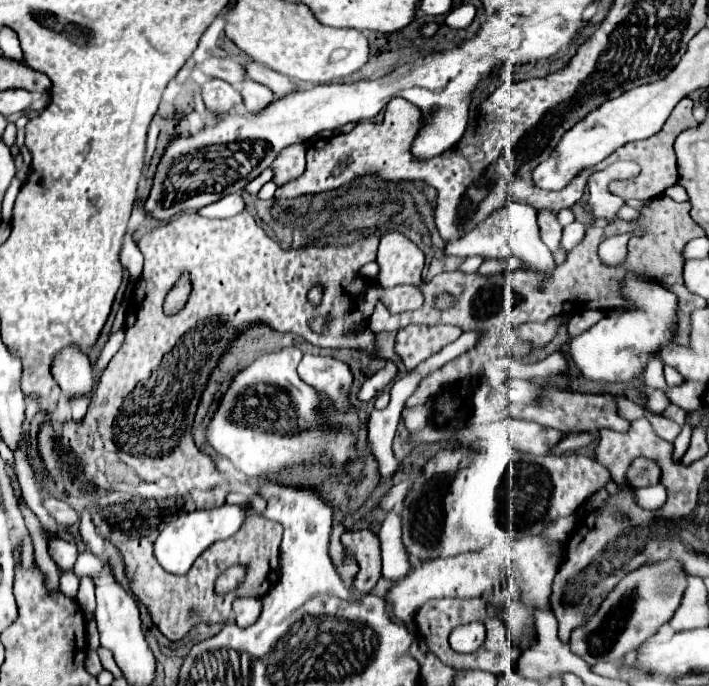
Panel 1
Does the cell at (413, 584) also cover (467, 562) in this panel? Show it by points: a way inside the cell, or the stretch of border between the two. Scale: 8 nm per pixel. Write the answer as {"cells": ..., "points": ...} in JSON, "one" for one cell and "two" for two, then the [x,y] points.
{"cells":"one","points":[[466,573]]}

